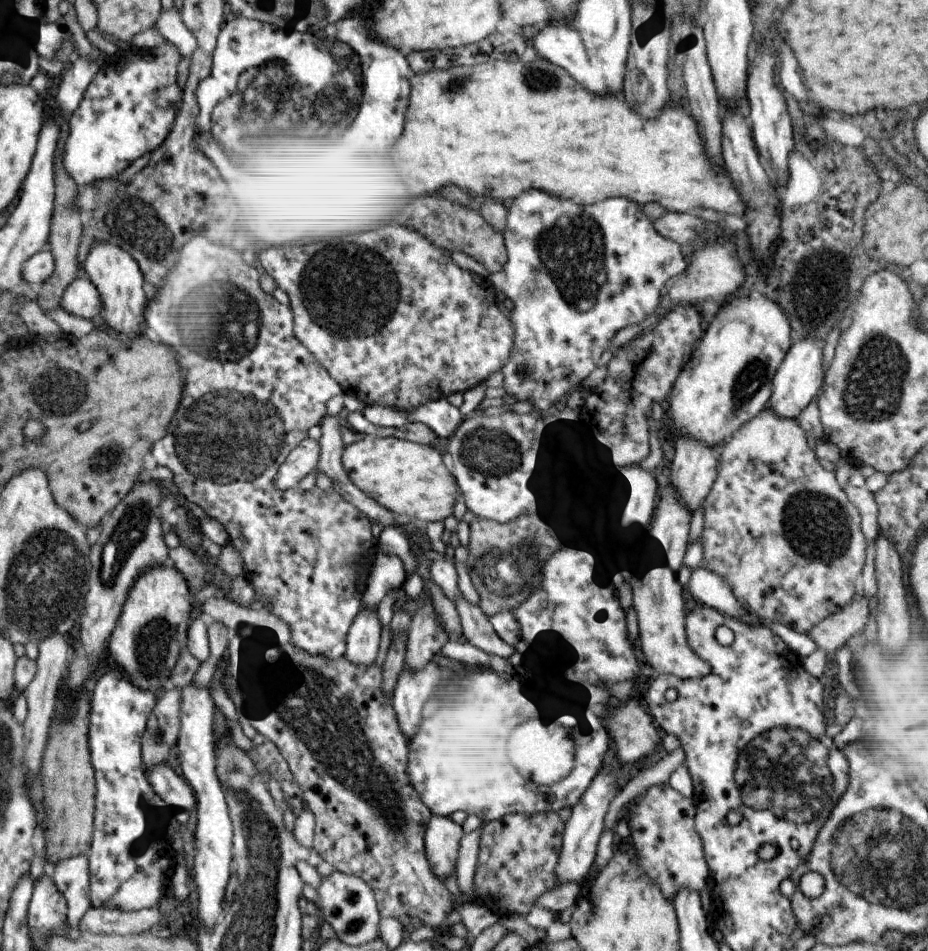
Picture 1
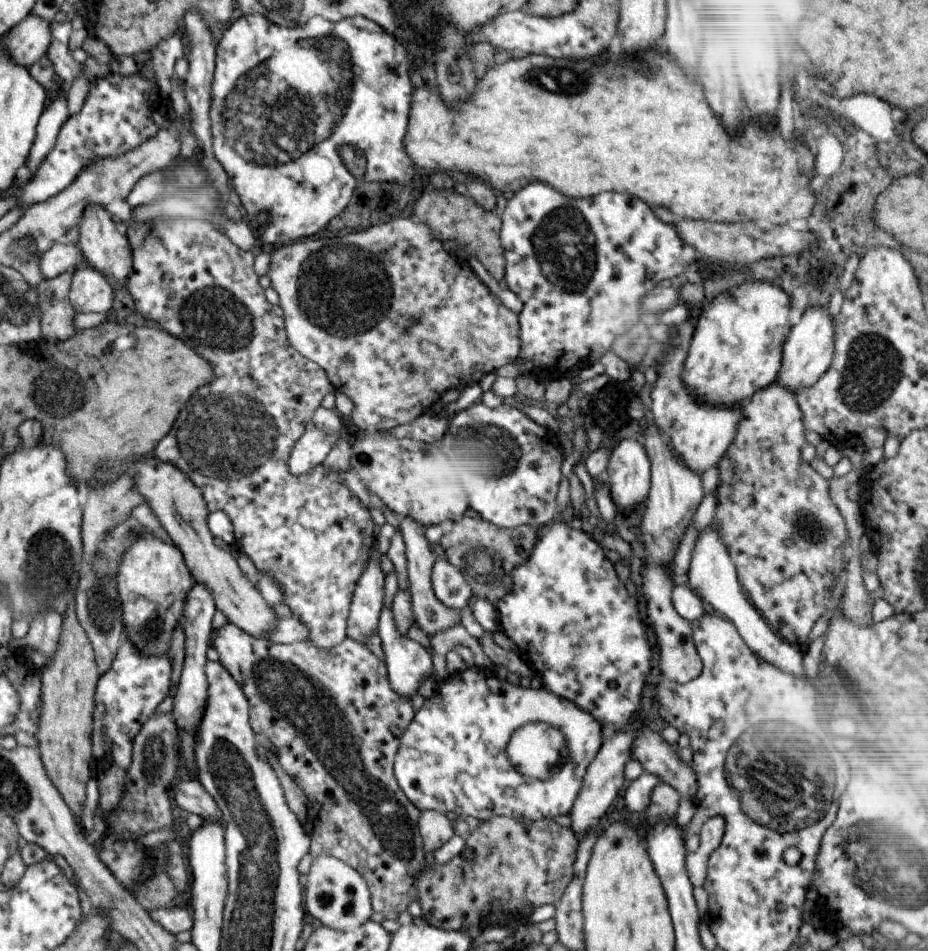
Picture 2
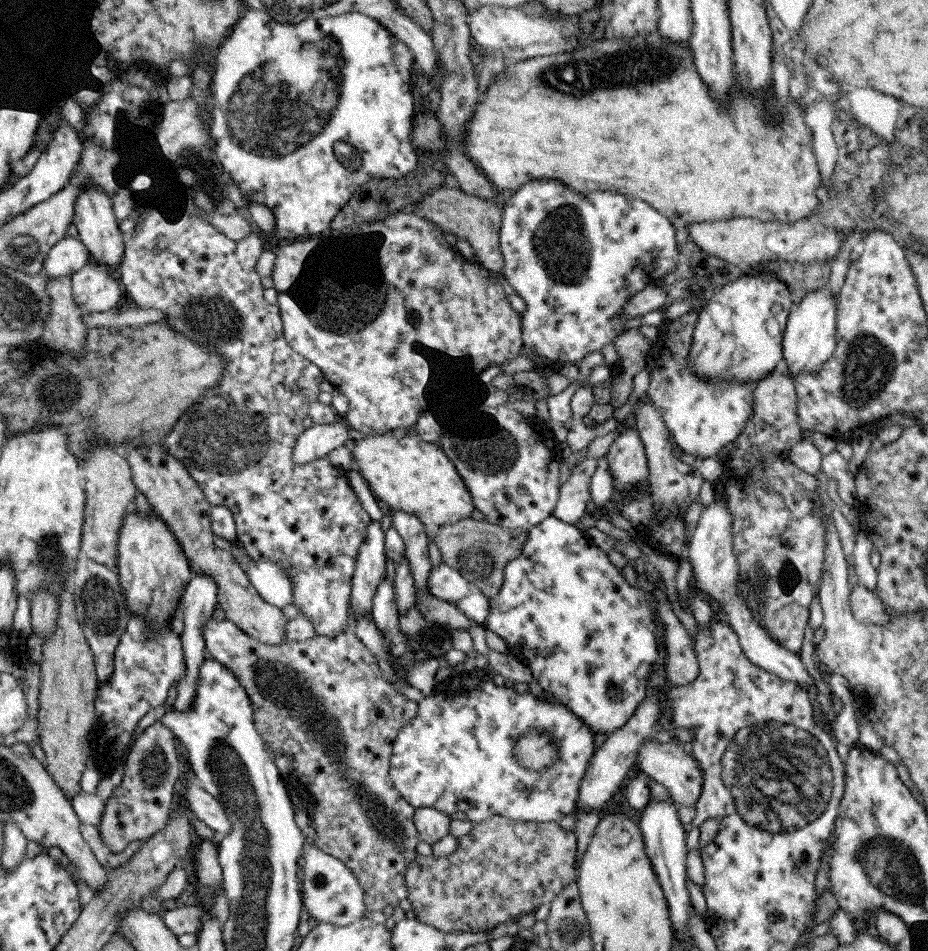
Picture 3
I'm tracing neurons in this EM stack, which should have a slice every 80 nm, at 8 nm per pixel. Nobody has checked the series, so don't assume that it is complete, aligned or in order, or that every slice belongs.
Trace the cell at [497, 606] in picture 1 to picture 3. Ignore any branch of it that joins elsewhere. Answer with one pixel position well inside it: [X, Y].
[480, 550]

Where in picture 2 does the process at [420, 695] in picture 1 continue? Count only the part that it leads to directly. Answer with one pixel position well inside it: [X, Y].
[408, 664]

